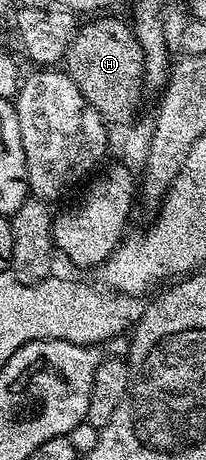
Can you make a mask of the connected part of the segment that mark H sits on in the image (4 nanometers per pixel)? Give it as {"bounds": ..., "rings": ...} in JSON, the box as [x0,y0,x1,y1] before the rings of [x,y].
{"bounds":[64,17,144,125],"rings":[[[106,17],[91,18],[94,20],[92,20],[91,23],[87,25],[87,27],[85,24],[85,26],[83,26],[81,28],[81,30],[79,30],[78,34],[75,35],[74,40],[72,40],[72,42],[70,42],[70,48],[68,48],[66,51],[66,58],[64,60],[64,70],[67,75],[70,75],[72,77],[72,81],[76,81],[76,89],[80,89],[80,93],[84,93],[84,97],[88,101],[88,105],[92,105],[92,109],[96,109],[96,113],[100,113],[102,115],[102,118],[106,120],[107,124],[114,125],[114,123],[126,123],[126,122],[127,122],[126,124],[129,124],[131,121],[134,121],[134,120],[129,121],[129,119],[136,118],[138,115],[138,110],[140,110],[142,107],[142,91],[144,92],[144,76],[142,73],[142,70],[144,69],[144,53],[140,49],[140,41],[134,35],[134,28],[133,28],[133,26],[131,26],[131,24],[129,22],[121,23],[121,21],[118,19],[102,19],[102,18],[106,18]]]}

